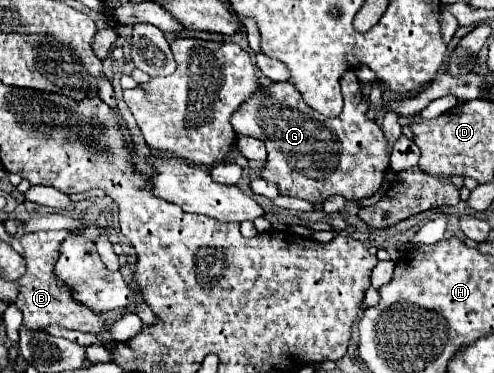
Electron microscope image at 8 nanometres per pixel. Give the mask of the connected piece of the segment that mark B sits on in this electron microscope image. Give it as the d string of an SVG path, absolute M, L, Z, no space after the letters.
M48 230L48 232L32 232L32 234L24 234L20 238L22 246L24 246L24 260L26 260L26 274L18 280L20 284L20 294L16 298L16 306L22 310L24 314L24 324L32 330L42 330L50 324L58 324L64 326L68 330L80 330L80 332L100 332L104 320L100 318L100 314L96 312L88 312L86 308L80 308L80 304L76 304L68 292L64 292L64 284L60 284L54 276L52 276L52 264L56 264L56 256L60 250L62 240L68 234L82 234L82 232L70 232L70 230Z

